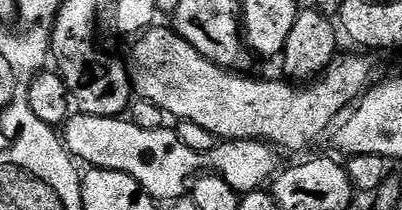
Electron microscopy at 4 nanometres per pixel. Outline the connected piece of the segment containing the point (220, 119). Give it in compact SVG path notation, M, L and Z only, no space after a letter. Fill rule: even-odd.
M160 27L149 28L133 43L137 44L132 48L130 79L135 95L141 101L148 101L154 107L160 108L169 117L176 116L177 121L194 122L202 126L202 130L210 130L210 134L214 134L221 141L263 140L264 143L280 150L289 148L292 152L300 152L303 148L310 147L328 127L331 129L337 123L336 115L340 111L343 113L349 105L359 100L374 80L372 64L364 57L367 56L364 54L356 54L360 56L337 55L324 73L303 86L284 78L255 80L252 76L244 76L248 74L219 68L217 64L210 62L202 54L198 54L198 50L194 50L194 46L190 46L190 42L186 42L186 38L182 38L171 27Z

